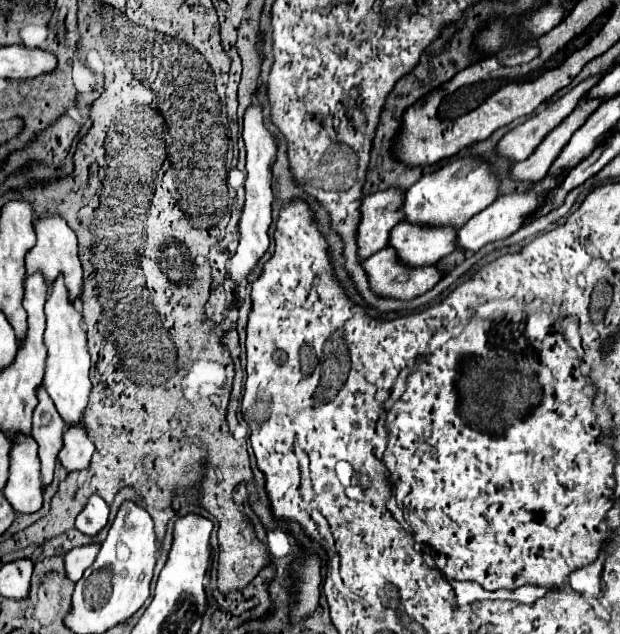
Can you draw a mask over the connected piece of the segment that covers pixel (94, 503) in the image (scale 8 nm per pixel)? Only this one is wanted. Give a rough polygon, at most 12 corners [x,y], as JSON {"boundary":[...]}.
{"boundary":[[92,496],[76,518],[88,536],[108,522],[108,504]]}

